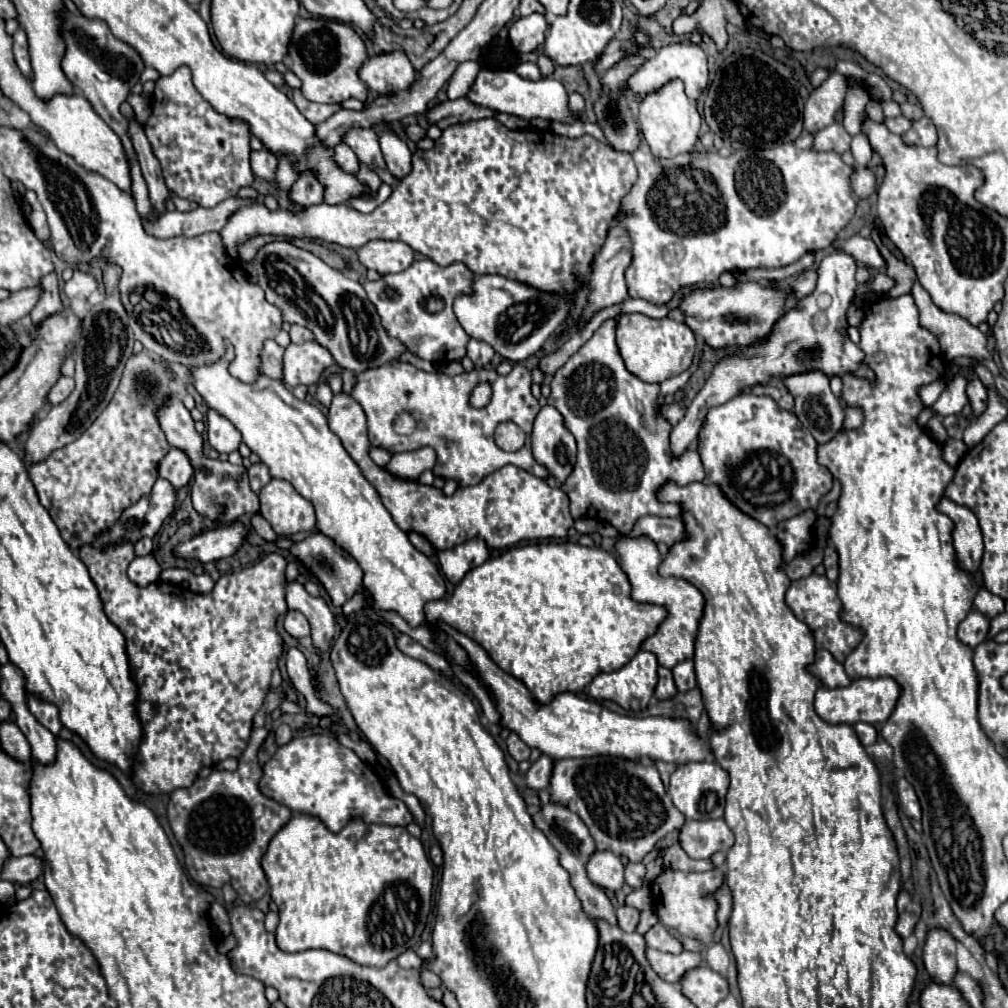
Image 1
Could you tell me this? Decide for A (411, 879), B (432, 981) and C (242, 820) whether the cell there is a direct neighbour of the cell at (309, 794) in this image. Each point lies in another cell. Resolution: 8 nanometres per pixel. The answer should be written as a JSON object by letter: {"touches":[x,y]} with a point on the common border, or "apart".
{"A":{"touches":[347,822]},"B":"apart","C":{"touches":[269,796]}}

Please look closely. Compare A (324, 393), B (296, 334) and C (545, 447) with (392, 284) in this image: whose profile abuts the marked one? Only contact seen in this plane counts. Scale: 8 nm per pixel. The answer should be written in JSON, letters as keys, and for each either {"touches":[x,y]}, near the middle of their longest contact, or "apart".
{"A":"apart","B":"apart","C":"apart"}

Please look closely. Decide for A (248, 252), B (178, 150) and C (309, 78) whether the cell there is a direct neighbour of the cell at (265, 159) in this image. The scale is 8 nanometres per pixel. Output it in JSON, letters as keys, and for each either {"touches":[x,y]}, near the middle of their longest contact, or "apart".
{"A":"apart","B":{"touches":[250,165]},"C":"apart"}

